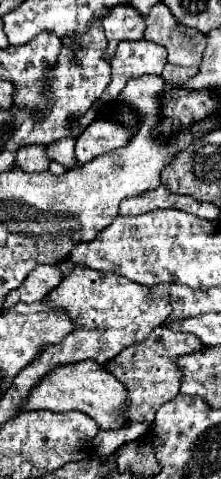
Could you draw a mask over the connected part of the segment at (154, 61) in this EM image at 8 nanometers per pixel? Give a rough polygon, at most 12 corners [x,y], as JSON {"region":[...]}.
{"region":[[147,40],[119,42],[111,84],[97,104],[119,98],[127,80],[159,76],[167,50]]}

